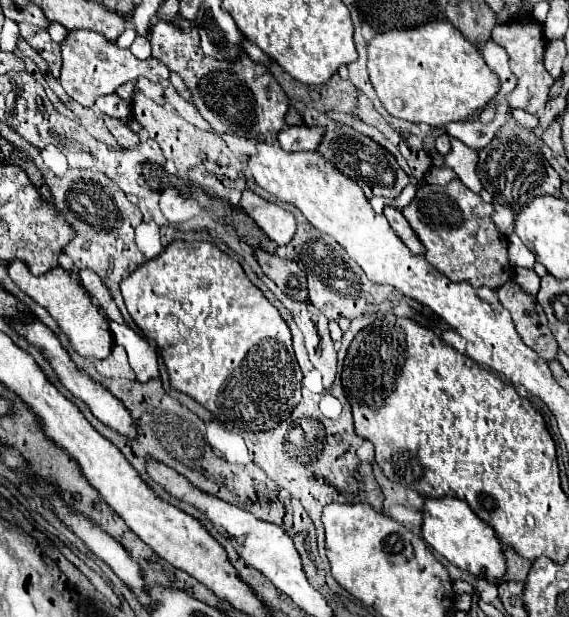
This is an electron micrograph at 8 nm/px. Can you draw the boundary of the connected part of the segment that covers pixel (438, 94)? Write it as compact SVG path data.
M448 19L432 21L418 29L408 31L386 31L378 33L368 43L368 75L384 105L384 109L398 119L412 123L426 123L432 127L442 127L450 121L464 121L478 109L490 105L500 89L500 79L484 63L480 51L464 39L460 29L456 29Z

